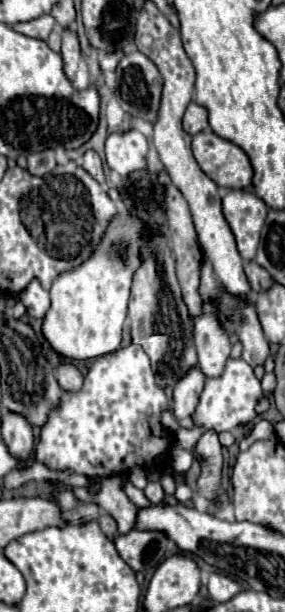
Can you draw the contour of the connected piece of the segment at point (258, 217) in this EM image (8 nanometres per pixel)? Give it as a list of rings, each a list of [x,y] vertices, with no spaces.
[[[229,190],[223,196],[223,214],[235,234],[239,254],[245,262],[255,258],[267,210],[267,204],[259,196],[245,190]]]

